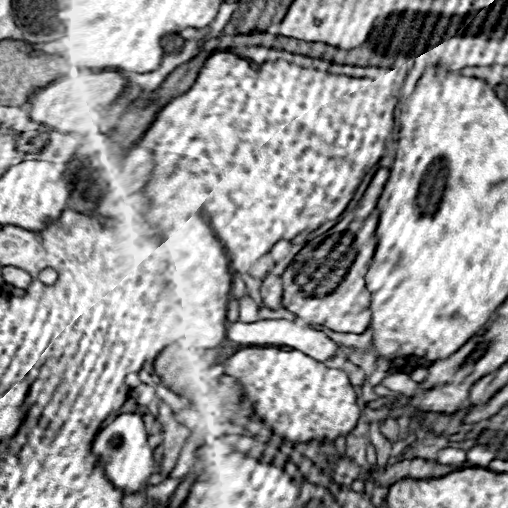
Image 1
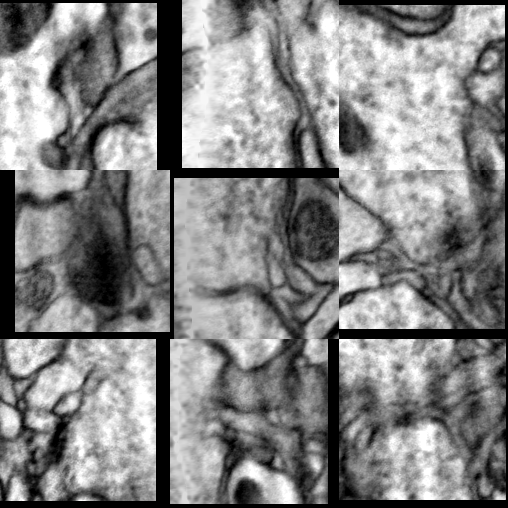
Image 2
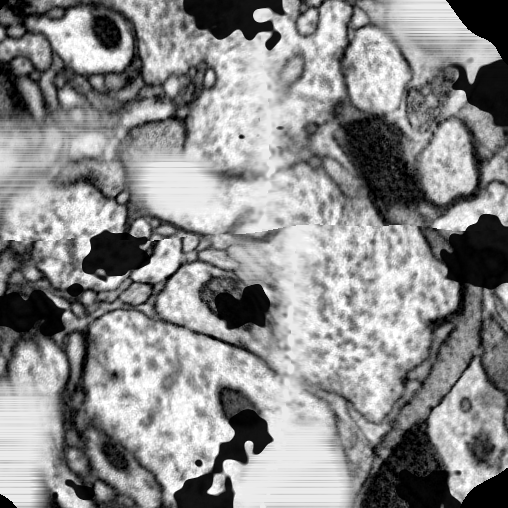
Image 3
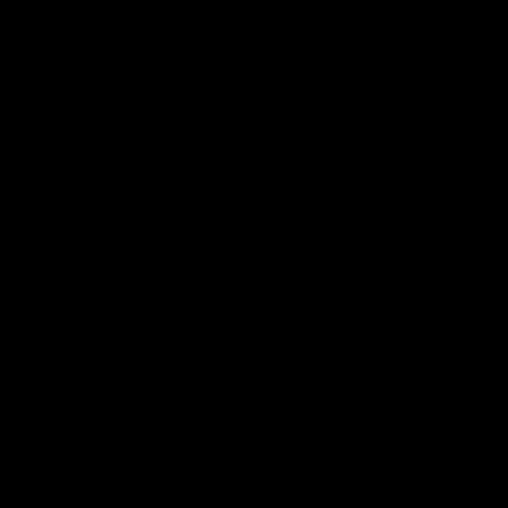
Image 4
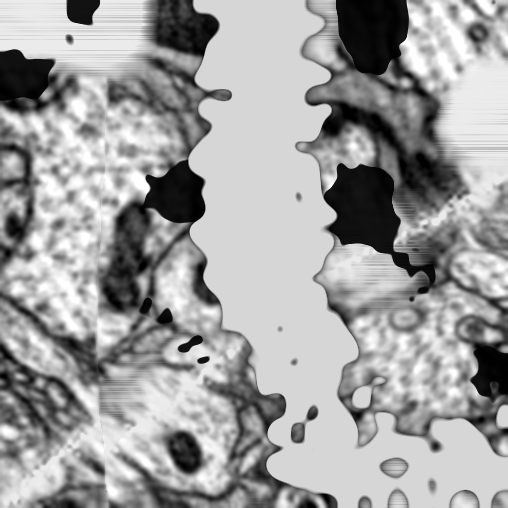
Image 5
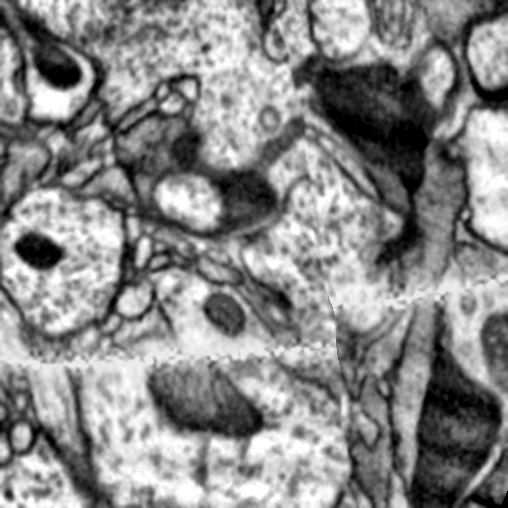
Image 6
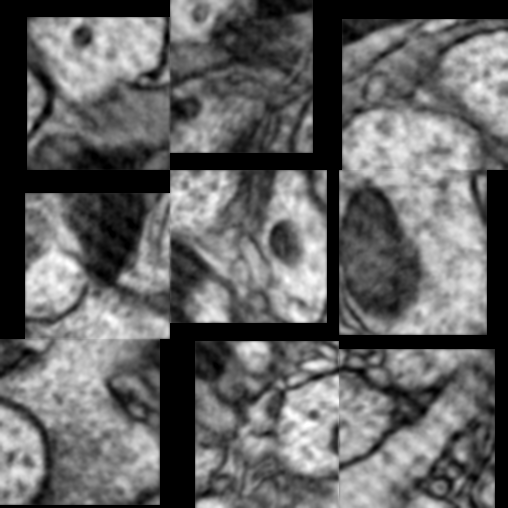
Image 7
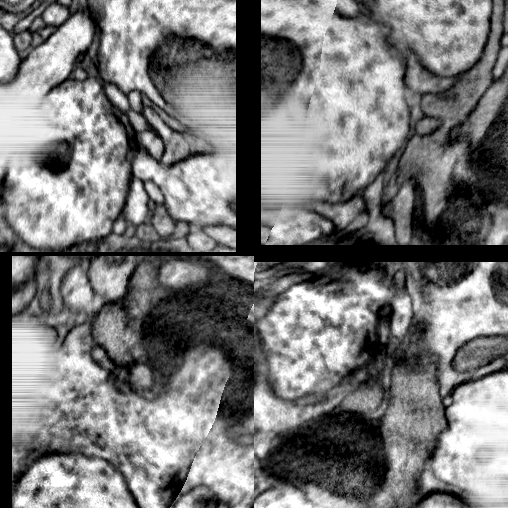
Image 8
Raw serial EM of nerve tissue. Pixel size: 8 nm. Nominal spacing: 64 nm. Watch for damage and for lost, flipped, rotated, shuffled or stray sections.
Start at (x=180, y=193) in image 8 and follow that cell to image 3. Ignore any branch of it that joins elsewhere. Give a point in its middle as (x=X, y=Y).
(x=203, y=296)

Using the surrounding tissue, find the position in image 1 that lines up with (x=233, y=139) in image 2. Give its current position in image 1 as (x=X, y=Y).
(x=322, y=135)

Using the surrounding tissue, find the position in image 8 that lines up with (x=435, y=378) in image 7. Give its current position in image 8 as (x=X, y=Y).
(x=107, y=39)

